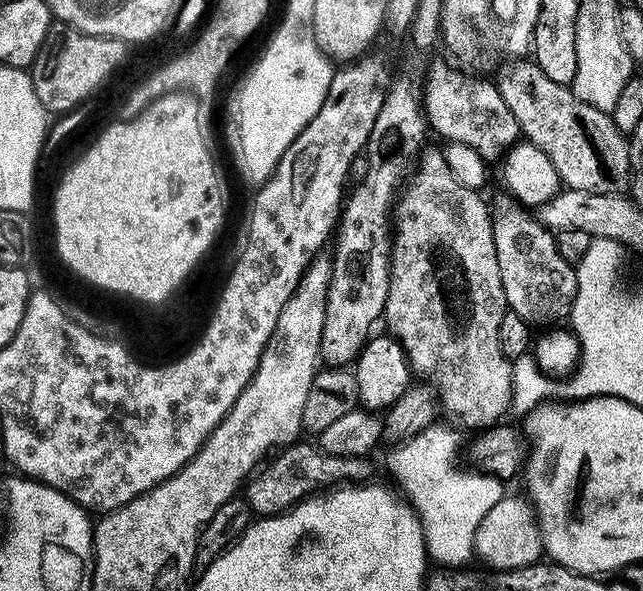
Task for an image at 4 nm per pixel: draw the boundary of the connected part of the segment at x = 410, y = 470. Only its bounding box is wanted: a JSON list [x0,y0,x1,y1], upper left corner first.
[388,426,506,568]

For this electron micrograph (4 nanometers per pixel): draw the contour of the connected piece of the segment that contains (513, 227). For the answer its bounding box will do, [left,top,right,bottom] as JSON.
[492,202,576,326]

